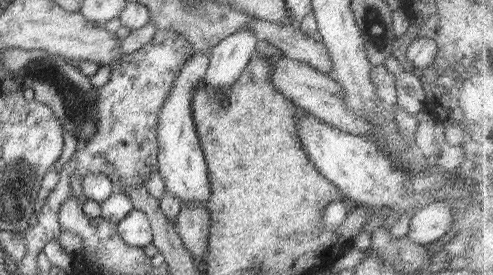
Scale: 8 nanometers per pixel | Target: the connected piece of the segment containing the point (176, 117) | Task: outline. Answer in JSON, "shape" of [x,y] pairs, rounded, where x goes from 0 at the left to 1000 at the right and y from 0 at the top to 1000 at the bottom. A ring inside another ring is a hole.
{"shape":[[[428,178],[394,193],[379,211],[365,273],[353,291],[345,335],[339,342],[339,367],[327,385],[320,411],[320,622],[333,655],[335,691],[365,720],[367,742],[385,735],[426,735],[426,651],[422,651],[420,593],[398,480],[389,407],[389,353],[398,309],[412,295],[412,280],[422,244]]]}

